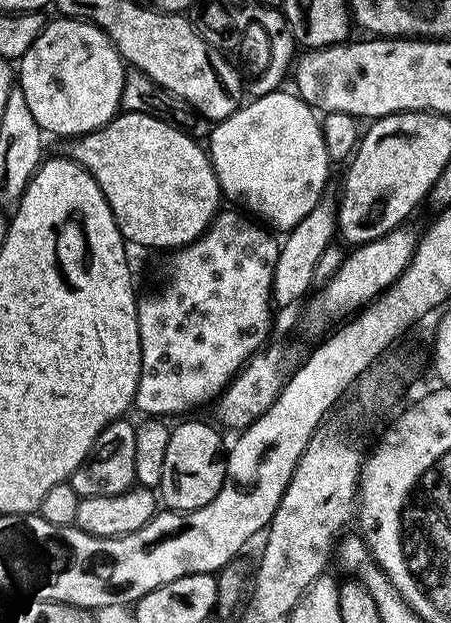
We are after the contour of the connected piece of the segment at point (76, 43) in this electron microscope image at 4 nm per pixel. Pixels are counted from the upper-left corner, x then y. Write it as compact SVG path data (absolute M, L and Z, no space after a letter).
M48 20L41 35L37 35L37 39L29 47L29 51L25 51L25 55L18 58L17 84L25 93L25 102L28 103L36 123L44 134L57 133L61 137L67 137L66 139L74 139L85 133L92 133L102 125L108 125L120 112L119 99L125 62L115 49L115 44L90 21L58 20Z

